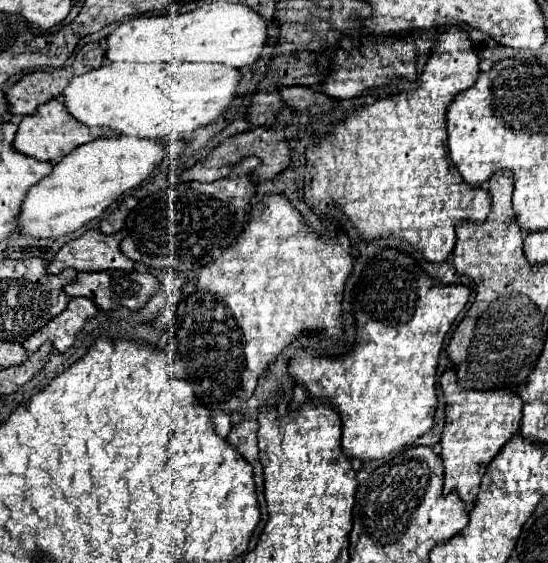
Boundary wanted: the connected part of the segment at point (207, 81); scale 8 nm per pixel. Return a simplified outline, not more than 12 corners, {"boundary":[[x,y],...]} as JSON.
{"boundary":[[106,63],[64,89],[88,127],[162,139],[216,121],[222,63]]}

